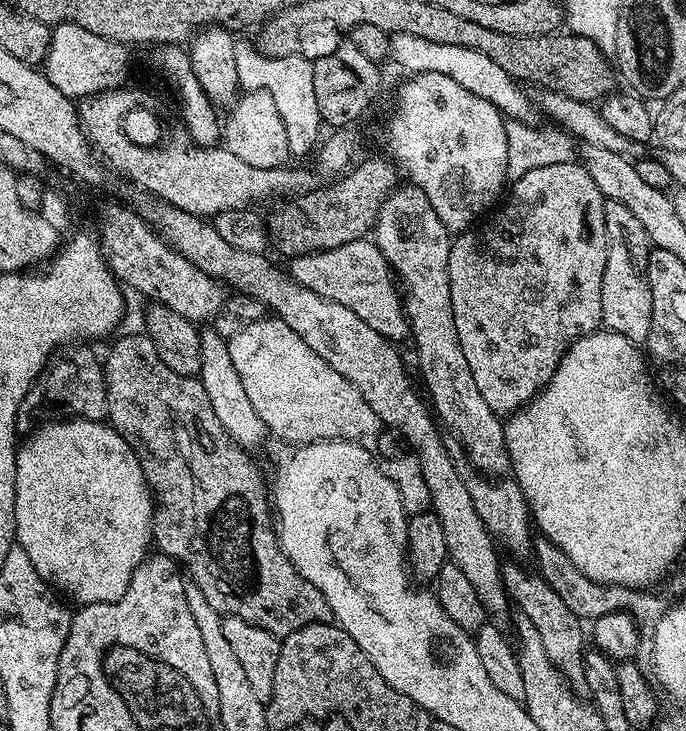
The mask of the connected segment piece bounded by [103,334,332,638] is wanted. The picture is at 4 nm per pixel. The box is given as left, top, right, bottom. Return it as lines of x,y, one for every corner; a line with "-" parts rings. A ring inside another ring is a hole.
146,334
139,335
117,335
111,341
113,344
108,348
108,360
106,356
103,361
106,402
108,403
106,420
116,429
118,434
122,434
125,442
136,451
136,457
142,466
142,474
146,478
148,489
154,494
152,540
155,547
157,544
160,547
157,549
163,555
170,557
180,565
181,569
186,573
187,579
194,581
198,586
198,590
202,590
206,602
210,602
210,606
214,606
214,610
218,610
221,614
242,618
246,622
274,634
277,638
294,634
294,630
302,630
302,626
329,623
332,620
332,611
326,602
326,598
322,598
318,588
310,582
306,582
306,578
302,578
302,574
298,574
295,566
288,561
287,554
280,548
280,542
274,527
274,516
270,511
270,496
266,491
266,476
260,473
259,466
248,457
251,456
249,449
243,448
238,442
234,442
234,438
230,438
230,434
226,434
222,422
218,422
218,418
214,414
214,406
210,406
210,398
206,394
202,382
195,376
174,374
174,370
170,370
170,366
166,366
166,362
162,362
162,358
151,338

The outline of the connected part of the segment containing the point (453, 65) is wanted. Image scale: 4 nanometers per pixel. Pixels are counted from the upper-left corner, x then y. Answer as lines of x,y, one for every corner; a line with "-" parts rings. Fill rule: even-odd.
393,32
390,36
390,50
388,51
391,63
405,68
405,73
433,72
434,74
446,74
448,78
454,78
460,86
470,90
472,94
478,94
480,98
486,98
503,112
508,120
531,121
534,113
534,104
523,92
521,85
513,80
502,66
486,58
484,54
478,54
478,50
466,50
466,46
446,46
446,42
429,42
426,38
417,38
412,34

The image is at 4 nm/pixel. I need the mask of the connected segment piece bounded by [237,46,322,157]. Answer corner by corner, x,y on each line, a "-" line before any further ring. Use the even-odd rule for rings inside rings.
256,46
237,47
237,62
242,66
240,84
249,89
267,89
273,96
274,102
277,103
278,113
282,116
282,122
286,126
286,137
293,157
304,156
308,151
311,153
317,147
316,135
319,134
320,128
322,129
318,98
314,98
312,60
308,58
303,60
302,57
303,55
297,54
278,58
264,55

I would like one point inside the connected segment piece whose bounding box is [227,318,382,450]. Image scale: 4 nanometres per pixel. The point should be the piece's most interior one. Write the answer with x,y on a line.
268,355

